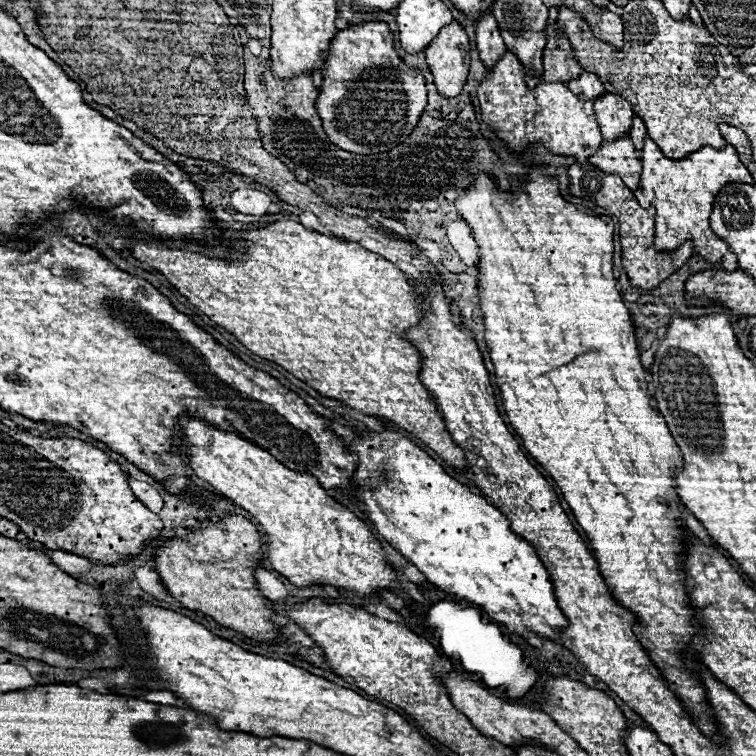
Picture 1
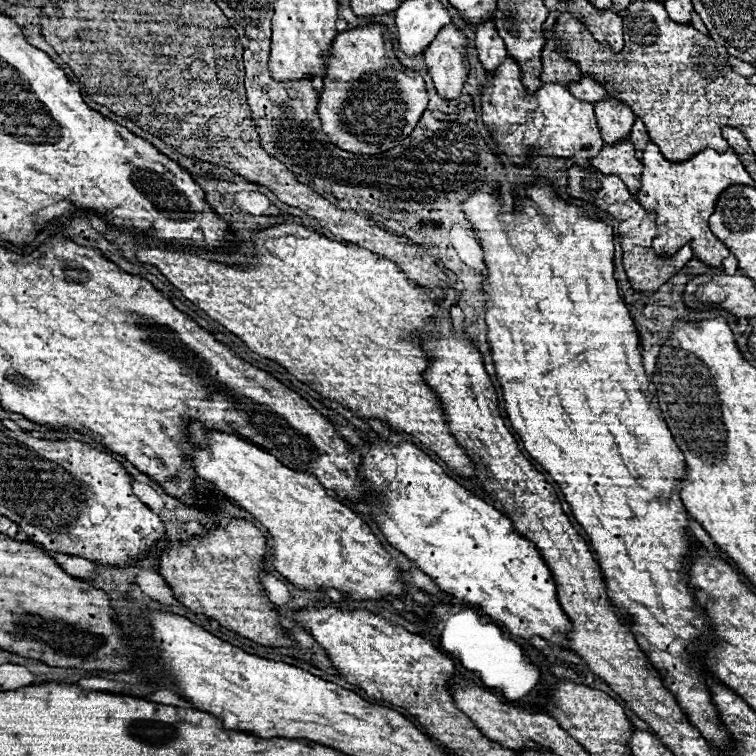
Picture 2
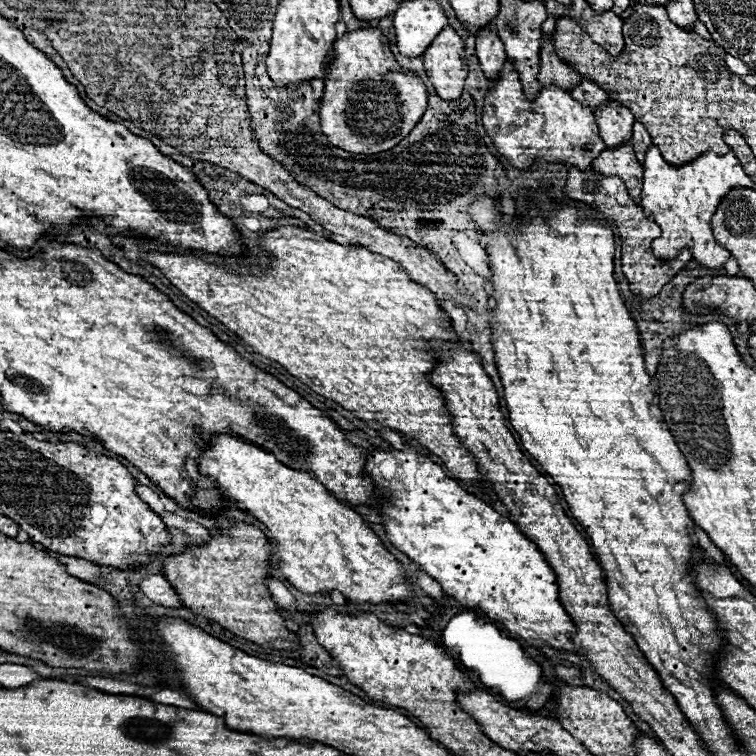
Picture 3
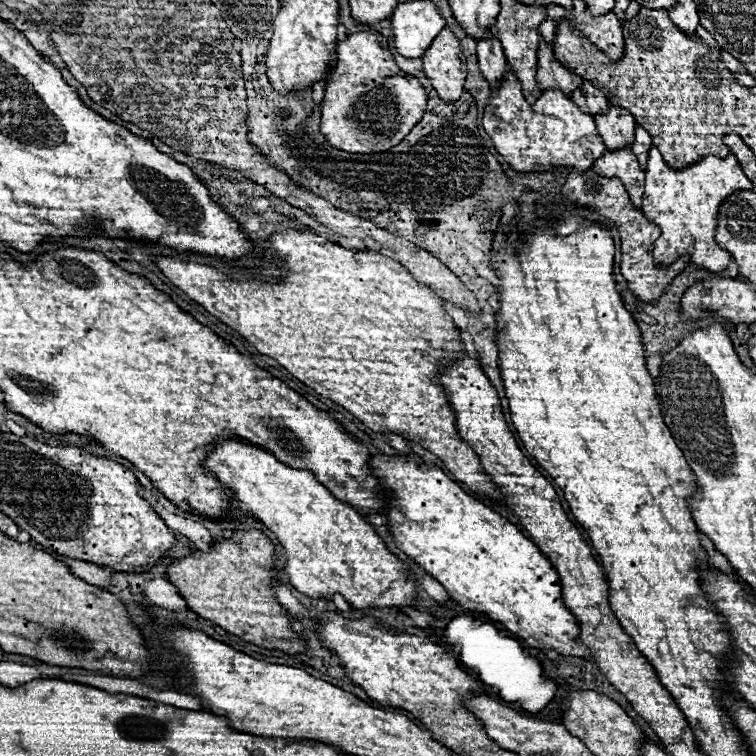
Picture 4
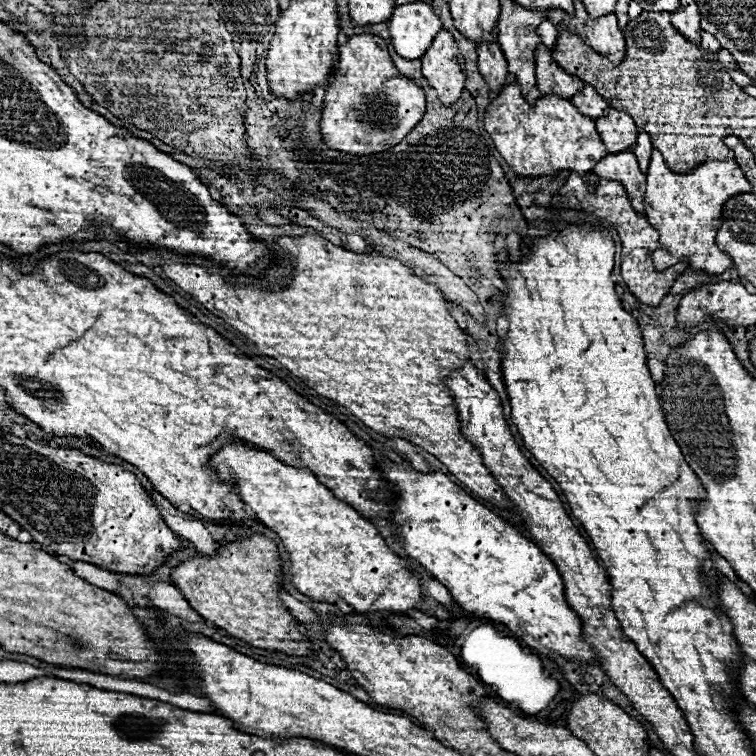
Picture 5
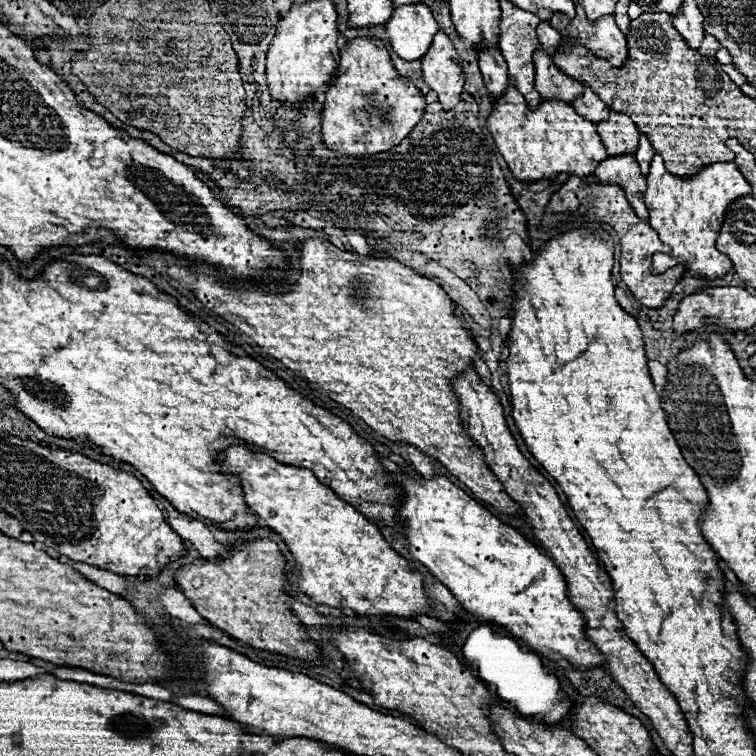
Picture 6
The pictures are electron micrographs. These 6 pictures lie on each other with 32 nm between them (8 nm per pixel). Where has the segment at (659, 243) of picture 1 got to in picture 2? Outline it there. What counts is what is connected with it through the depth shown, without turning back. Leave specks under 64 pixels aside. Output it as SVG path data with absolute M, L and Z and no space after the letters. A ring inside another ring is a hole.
M648 142L642 154L642 164L642 186L636 198L646 210L656 212L658 236L652 242L656 254L676 254L678 248L690 242L696 258L700 258L708 266L720 266L730 252L722 242L718 242L718 238L714 238L708 228L708 218L714 212L716 198L732 184L754 186L754 180L750 178L734 150L728 148L726 152L716 152L712 148L704 148L684 162L670 162L662 156L654 142Z

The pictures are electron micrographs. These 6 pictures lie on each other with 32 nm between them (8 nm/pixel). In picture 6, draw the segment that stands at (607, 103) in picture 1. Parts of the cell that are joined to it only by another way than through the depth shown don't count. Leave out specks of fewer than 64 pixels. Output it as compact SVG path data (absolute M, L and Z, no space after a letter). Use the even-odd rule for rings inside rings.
M610 112L608 120L602 120L596 124L598 134L608 150L608 156L618 156L618 154L634 154L638 146L640 132L626 114Z

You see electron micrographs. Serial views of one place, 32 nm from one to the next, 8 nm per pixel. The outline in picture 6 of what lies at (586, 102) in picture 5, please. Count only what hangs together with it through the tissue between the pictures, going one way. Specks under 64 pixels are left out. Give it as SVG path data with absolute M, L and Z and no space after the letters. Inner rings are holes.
M586 86L584 92L572 102L572 106L578 110L578 114L582 114L586 120L590 122L600 122L606 120L610 114L610 108Z

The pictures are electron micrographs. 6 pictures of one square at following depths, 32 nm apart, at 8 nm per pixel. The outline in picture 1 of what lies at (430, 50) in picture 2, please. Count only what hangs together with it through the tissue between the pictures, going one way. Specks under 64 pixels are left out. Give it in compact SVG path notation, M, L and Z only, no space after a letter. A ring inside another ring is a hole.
M458 22L444 26L424 52L438 92L444 98L456 98L470 68L470 40L466 30Z

